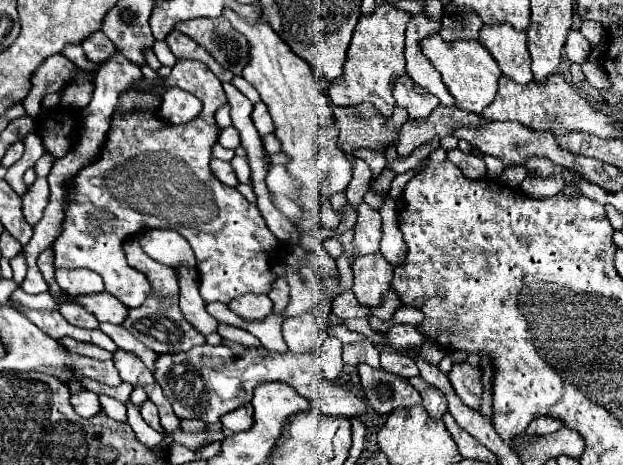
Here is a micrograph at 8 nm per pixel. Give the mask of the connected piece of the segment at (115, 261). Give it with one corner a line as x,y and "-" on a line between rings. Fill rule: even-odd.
179,60
165,82
155,86
153,92
167,86
179,86
197,96
203,102
201,114
193,122
179,126
159,120
155,114
157,110
137,110
113,116
103,150
99,152
95,162
79,170
79,174
73,178
75,182
71,182
63,234
53,242
55,268
89,268
103,278
105,292
115,296
127,308
141,306
151,290
151,284
141,272
127,264
123,256
123,242
139,234
139,230
143,228
169,228
183,234
193,246
199,272
199,292
205,302
229,304
233,298
249,292
269,294
271,284
277,278
271,268
285,246
271,234
271,230
267,230
259,208
249,204
235,188
221,184
209,170
211,150
219,136
215,112
223,104
227,104
221,82
219,78
215,78
215,74
211,74
211,70
207,70
207,66
203,66
203,62

